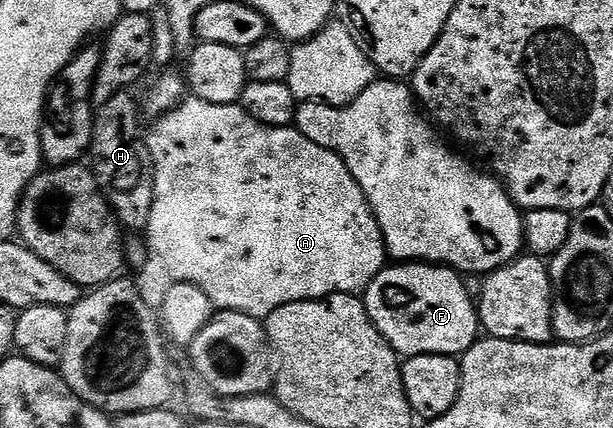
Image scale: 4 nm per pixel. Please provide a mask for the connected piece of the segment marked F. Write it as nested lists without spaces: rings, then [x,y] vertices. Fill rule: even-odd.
[[[403,263],[387,265],[375,277],[364,292],[368,317],[376,329],[390,342],[399,356],[411,355],[452,355],[461,357],[480,338],[478,308],[472,298],[472,291],[466,288],[467,280],[453,267],[440,267],[433,263]]]

